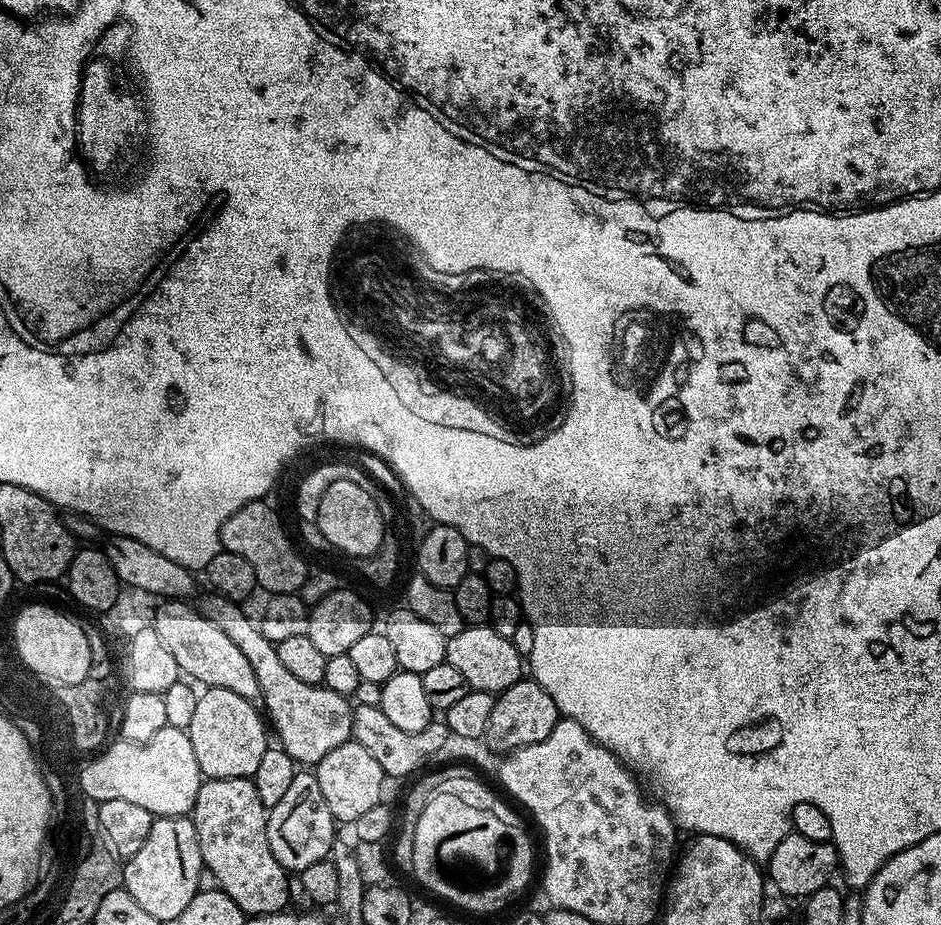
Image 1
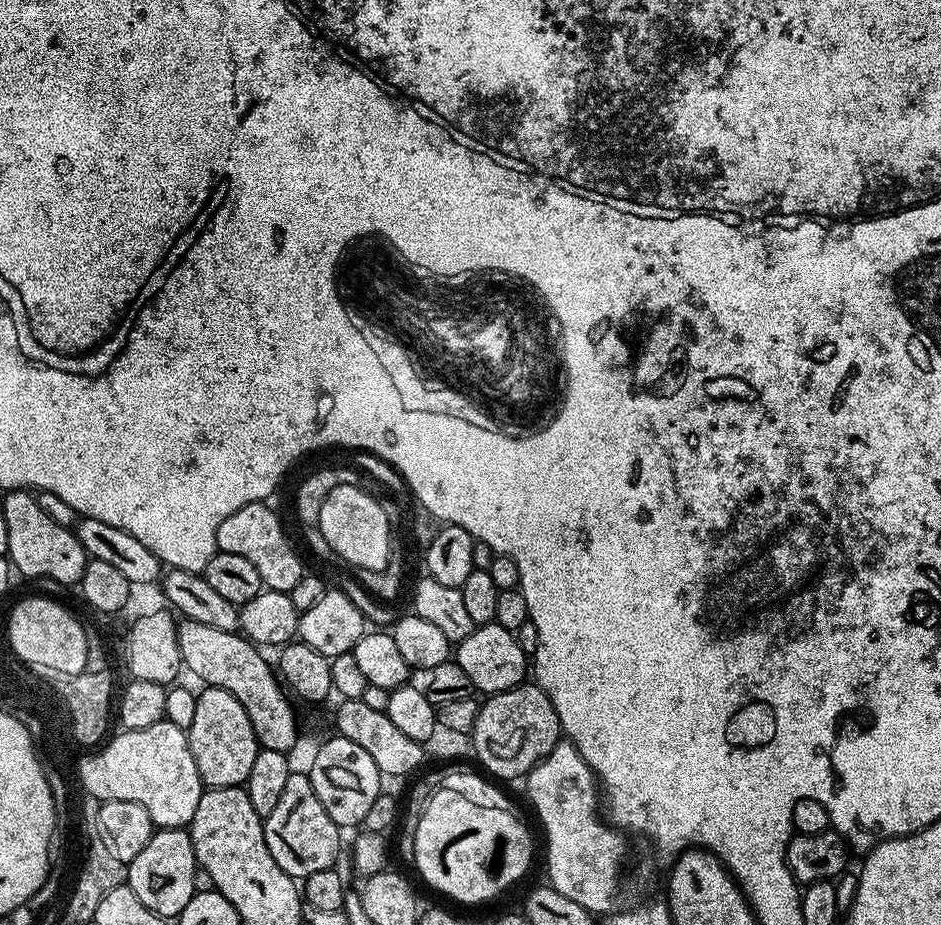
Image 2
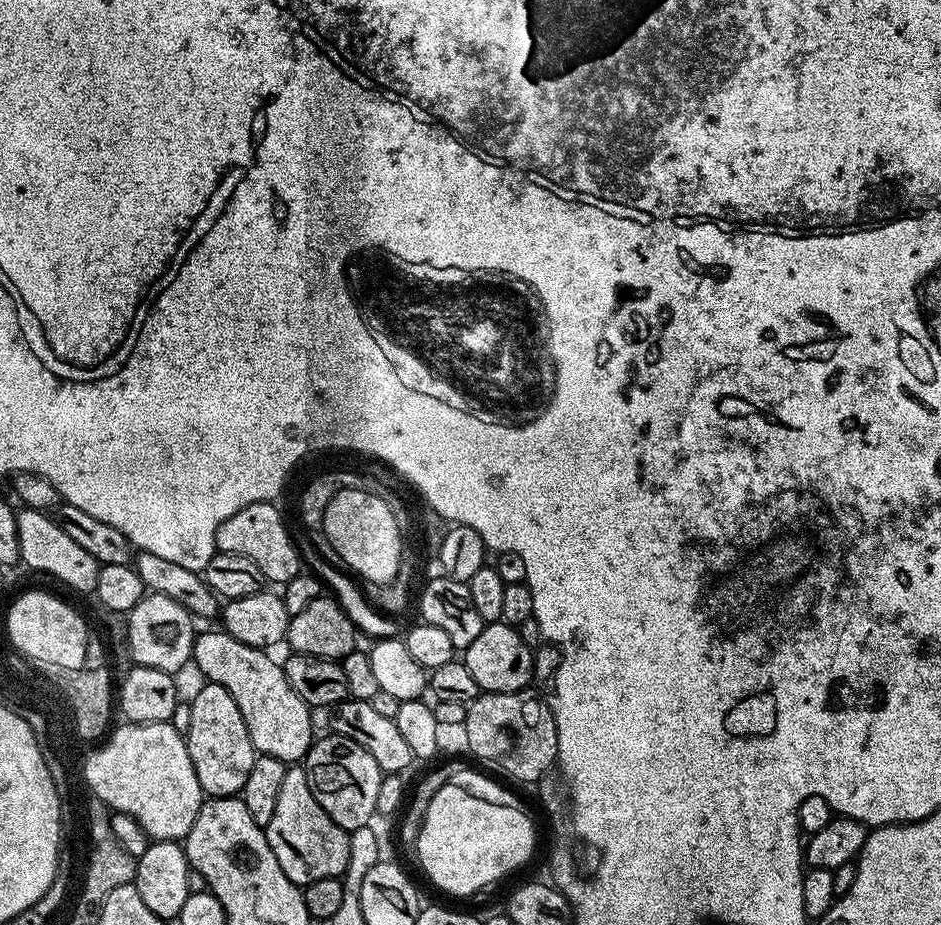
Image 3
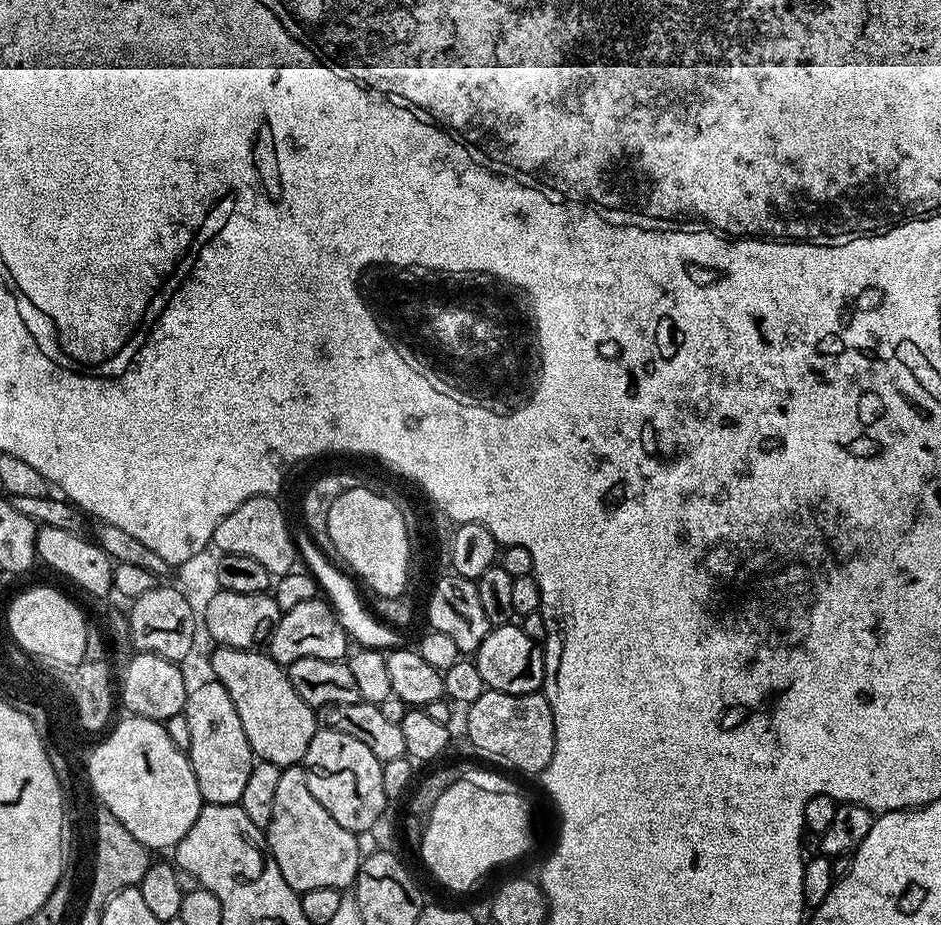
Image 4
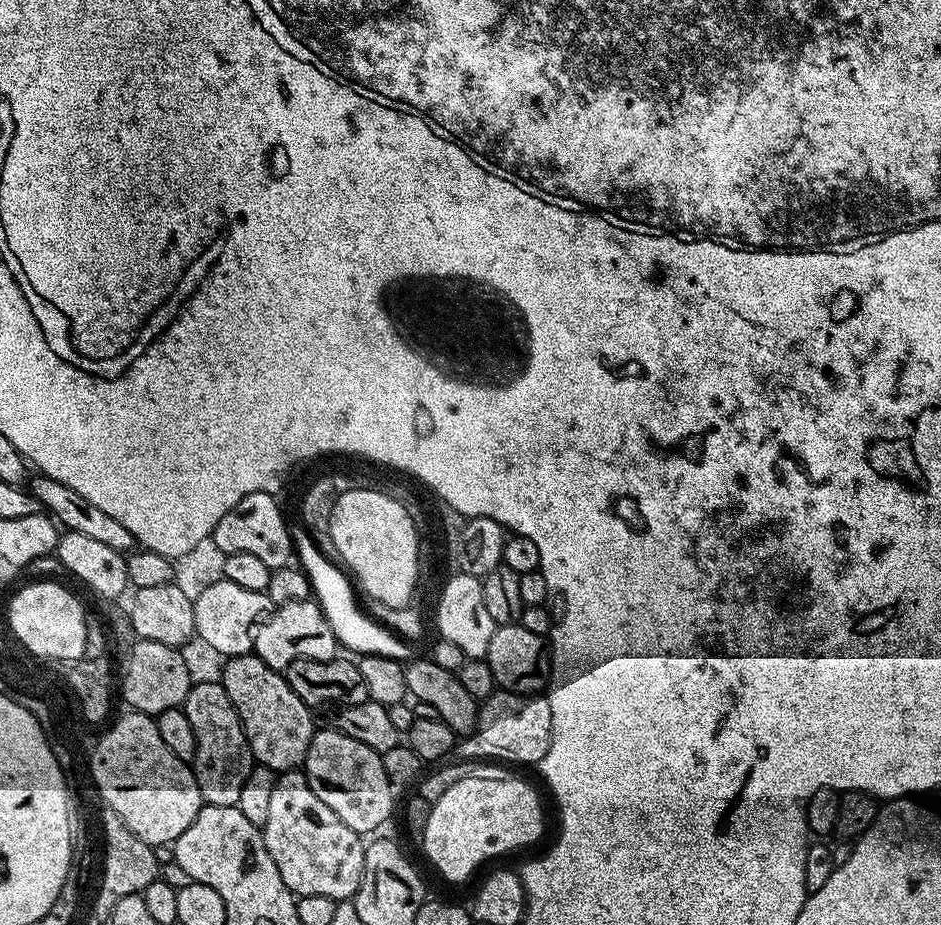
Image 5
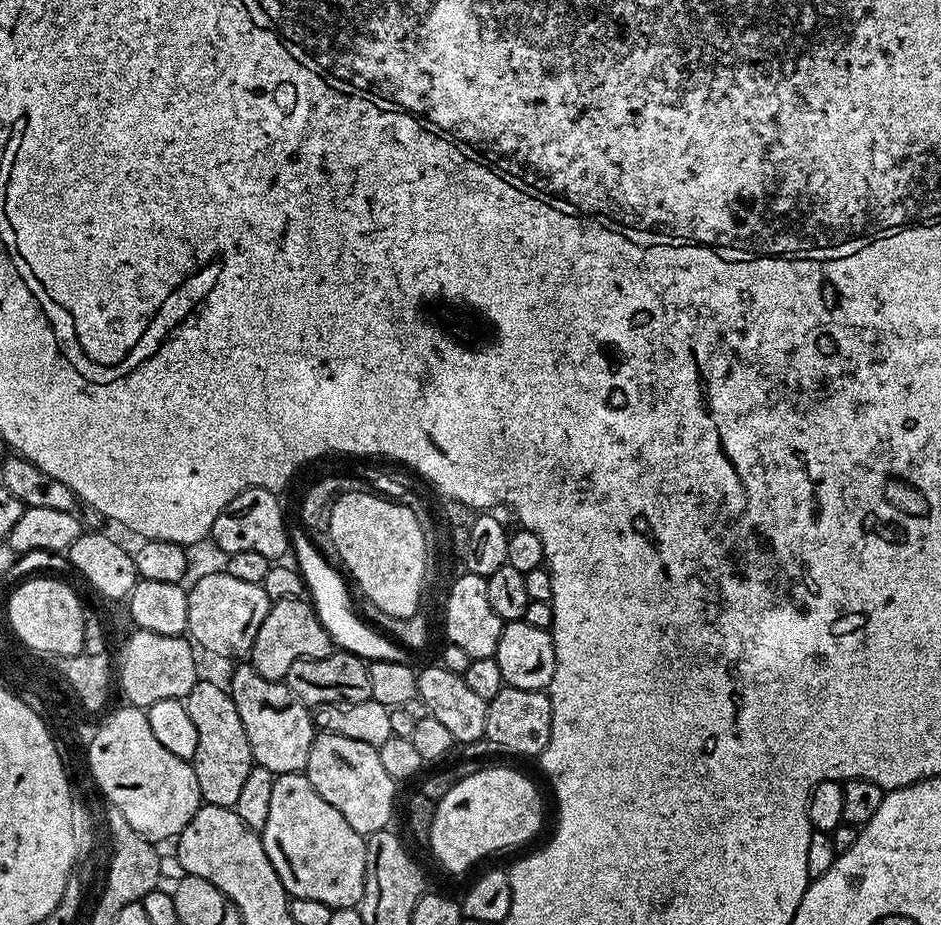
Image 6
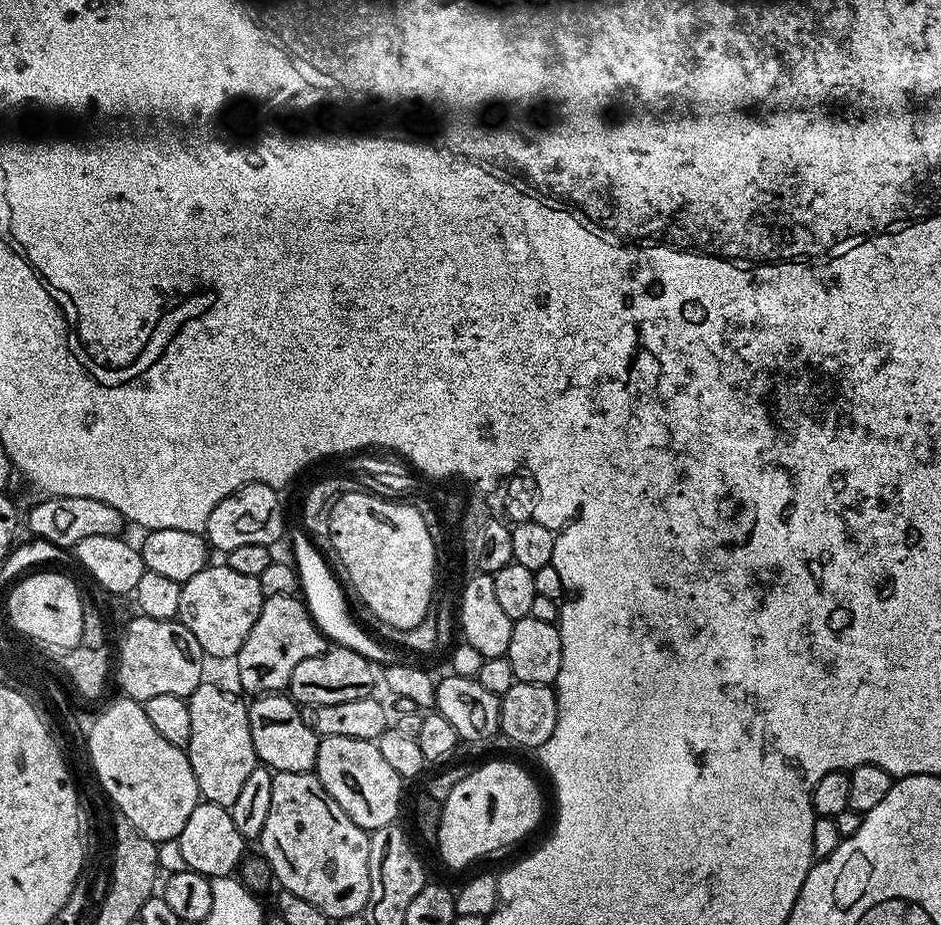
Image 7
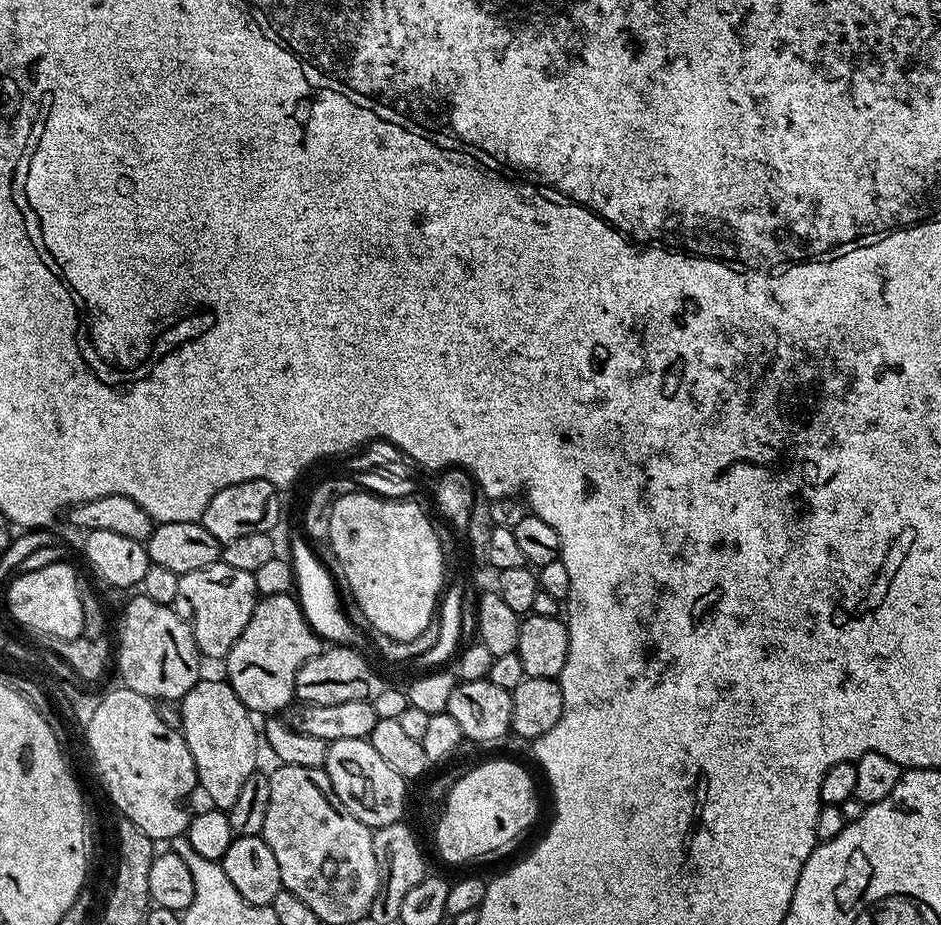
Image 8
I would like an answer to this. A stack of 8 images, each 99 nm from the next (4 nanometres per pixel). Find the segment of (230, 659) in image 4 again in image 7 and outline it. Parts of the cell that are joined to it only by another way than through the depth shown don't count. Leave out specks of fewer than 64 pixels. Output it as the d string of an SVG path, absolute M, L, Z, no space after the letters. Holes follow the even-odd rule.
M260 694L253 700L248 704L248 721L257 761L273 772L313 771L321 737L304 721L301 705L288 694Z

